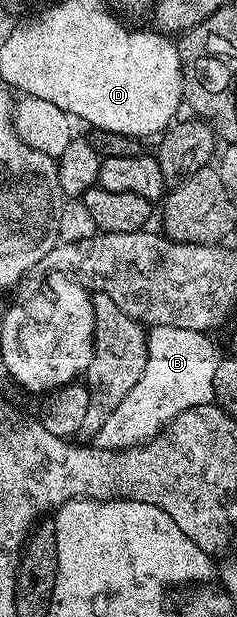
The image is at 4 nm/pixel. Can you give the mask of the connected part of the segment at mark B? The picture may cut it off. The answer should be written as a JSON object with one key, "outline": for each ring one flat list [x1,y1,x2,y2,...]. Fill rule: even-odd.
{"outline":[[173,325,152,327,147,331,147,360,141,381,129,389,125,401,109,413,109,421,101,425,97,436,98,446,104,449,138,447,154,439,172,419,185,409,211,403,215,397,213,377,221,352,202,331,173,329]]}

